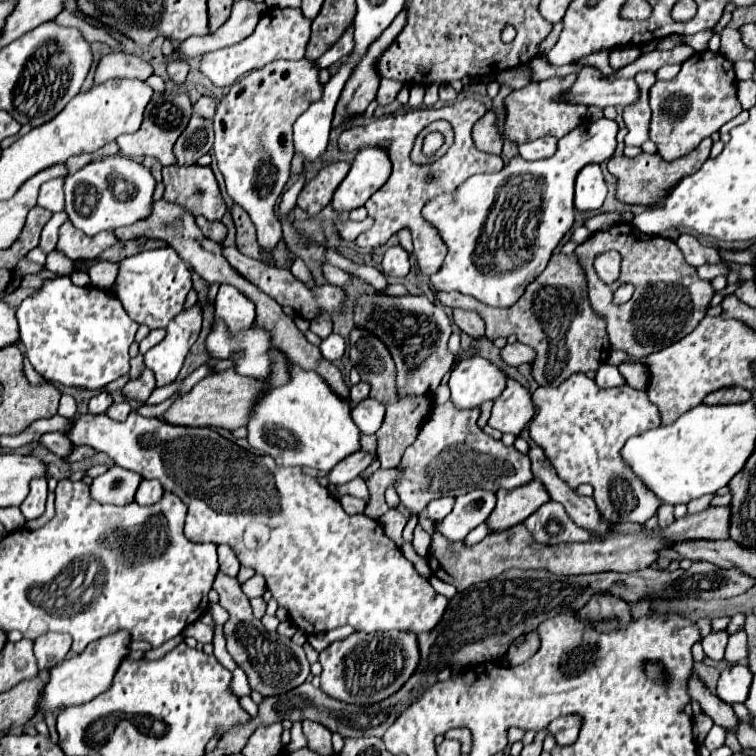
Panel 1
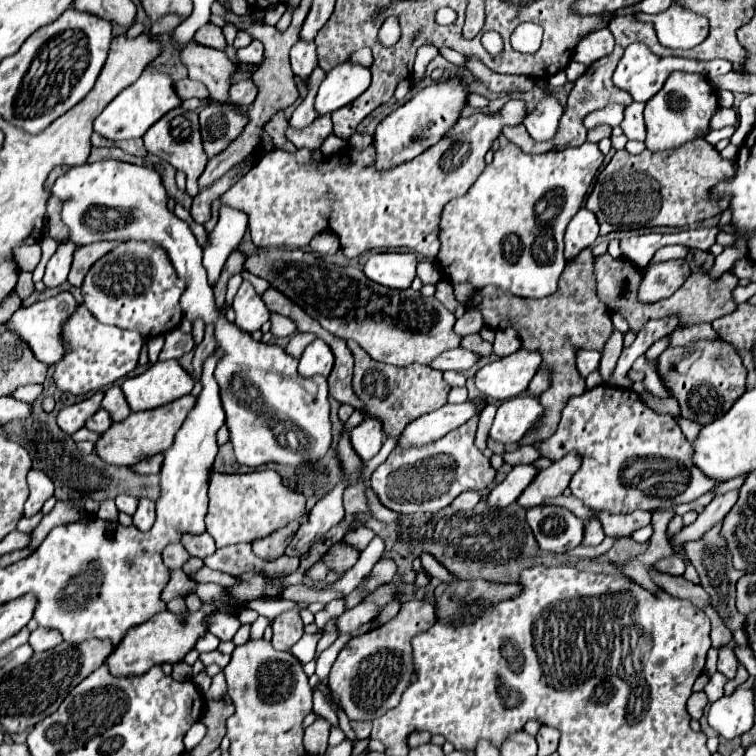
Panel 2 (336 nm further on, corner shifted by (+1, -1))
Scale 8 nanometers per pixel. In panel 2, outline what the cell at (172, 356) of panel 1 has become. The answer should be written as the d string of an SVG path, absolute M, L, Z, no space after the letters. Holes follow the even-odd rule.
M157 361L145 373L125 379L121 389L131 411L147 411L189 395L193 385L177 361Z

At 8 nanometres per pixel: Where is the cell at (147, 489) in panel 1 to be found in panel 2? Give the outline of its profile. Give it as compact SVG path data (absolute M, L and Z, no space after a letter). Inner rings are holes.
M139 499L139 507L133 515L133 525L141 531L149 531L155 523L155 503L149 499Z

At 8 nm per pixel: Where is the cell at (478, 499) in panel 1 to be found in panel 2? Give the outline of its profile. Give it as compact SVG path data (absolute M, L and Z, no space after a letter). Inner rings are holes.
M515 465L511 469L511 473L505 477L505 481L501 481L491 491L491 495L487 497L487 501L491 505L497 505L497 507L511 505L527 489L527 485L533 481L533 477L537 473L539 473L539 469L535 465Z

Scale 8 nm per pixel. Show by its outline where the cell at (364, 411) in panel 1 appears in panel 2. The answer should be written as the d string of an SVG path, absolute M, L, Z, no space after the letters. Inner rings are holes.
M365 419L349 433L351 433L351 447L363 461L369 461L379 453L383 445L383 429L377 419Z

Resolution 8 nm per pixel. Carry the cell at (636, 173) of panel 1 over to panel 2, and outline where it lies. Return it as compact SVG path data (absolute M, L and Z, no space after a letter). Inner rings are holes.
M693 139L663 153L651 153L645 149L639 155L631 155L623 149L617 151L609 165L599 173L585 207L595 213L601 235L659 225L683 227L713 217L729 205L729 199L711 201L711 191L717 183L729 181L733 171L735 161L723 159L705 139Z

